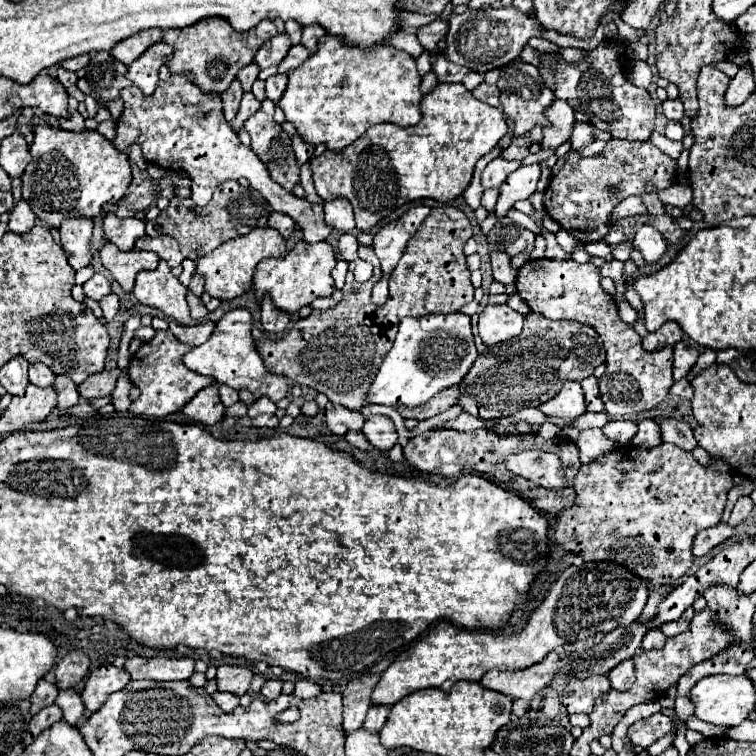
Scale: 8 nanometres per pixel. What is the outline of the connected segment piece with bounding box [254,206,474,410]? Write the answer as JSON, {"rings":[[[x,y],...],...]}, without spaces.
{"rings":[[[454,206],[432,208],[428,218],[422,222],[418,234],[410,238],[400,264],[388,278],[390,298],[382,306],[372,304],[374,282],[382,278],[378,258],[372,246],[360,246],[360,260],[368,260],[374,266],[374,274],[368,282],[360,284],[352,276],[352,266],[346,274],[346,286],[342,300],[330,310],[312,310],[308,318],[298,320],[300,330],[292,328],[282,340],[260,338],[254,340],[264,366],[274,372],[288,376],[300,386],[314,388],[328,396],[330,402],[346,406],[348,410],[360,410],[364,406],[366,390],[374,380],[382,358],[394,344],[398,322],[406,316],[426,314],[452,314],[464,304],[474,300],[474,288],[470,284],[470,270],[462,252],[466,240],[472,238],[472,226],[466,214]]]}

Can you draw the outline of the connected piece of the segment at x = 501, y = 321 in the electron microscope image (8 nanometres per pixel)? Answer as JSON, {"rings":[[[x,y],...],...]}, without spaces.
{"rings":[[[486,306],[480,312],[480,338],[486,346],[494,346],[506,340],[516,338],[522,332],[522,316],[514,312],[510,306]]]}

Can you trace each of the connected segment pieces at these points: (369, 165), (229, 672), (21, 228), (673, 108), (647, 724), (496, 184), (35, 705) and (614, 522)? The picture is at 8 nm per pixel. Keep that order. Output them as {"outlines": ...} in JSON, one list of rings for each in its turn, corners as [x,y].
{"outlines":[[[[438,84],[434,92],[422,98],[420,110],[422,110],[422,120],[416,126],[400,128],[396,124],[376,124],[370,126],[370,130],[362,138],[358,138],[342,152],[326,150],[322,156],[312,158],[314,186],[318,196],[322,200],[346,198],[354,208],[356,228],[362,232],[370,232],[382,218],[386,218],[396,208],[408,202],[430,198],[446,204],[456,200],[470,184],[476,162],[484,154],[494,150],[496,144],[508,132],[502,110],[476,100],[472,92],[468,92],[462,84]]],[[[218,666],[216,672],[216,686],[222,692],[232,692],[236,696],[242,696],[248,692],[252,680],[252,670],[246,666]]],[[[20,200],[20,202],[14,206],[14,210],[10,212],[8,230],[22,236],[22,234],[28,234],[28,230],[32,230],[34,224],[36,224],[36,216],[32,214],[30,206],[28,206],[24,200]]],[[[666,100],[666,102],[662,104],[662,108],[664,108],[664,116],[666,116],[668,120],[672,120],[672,122],[682,122],[682,118],[684,118],[684,108],[682,108],[682,102],[680,102],[680,100]]],[[[662,712],[646,718],[646,720],[638,720],[628,728],[628,738],[632,742],[632,746],[640,746],[640,748],[648,748],[652,746],[658,738],[662,738],[664,734],[668,734],[672,730],[672,720],[668,716],[664,716]]],[[[498,156],[498,158],[494,158],[486,168],[484,168],[484,172],[482,172],[482,186],[488,190],[488,188],[500,188],[502,186],[502,182],[504,182],[504,178],[512,172],[512,170],[516,170],[520,166],[520,162],[508,162],[508,160],[504,160],[502,156]]],[[[40,680],[38,686],[36,686],[36,690],[34,690],[34,694],[30,696],[30,702],[32,702],[30,712],[32,712],[32,714],[38,714],[42,708],[54,704],[56,696],[58,696],[56,684],[50,684],[50,682],[46,682],[46,680]]],[[[662,444],[652,450],[636,446],[620,446],[606,456],[584,464],[572,482],[576,490],[576,502],[572,508],[560,514],[556,526],[556,542],[586,562],[618,562],[634,572],[646,584],[672,584],[674,580],[688,574],[692,566],[692,542],[694,536],[720,522],[726,504],[726,494],[734,486],[728,464],[712,460],[710,468],[696,462],[692,452],[686,452],[674,444]]]]}

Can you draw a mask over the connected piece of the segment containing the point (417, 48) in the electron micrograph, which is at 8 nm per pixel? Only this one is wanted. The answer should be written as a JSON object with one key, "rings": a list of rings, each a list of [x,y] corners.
{"rings":[[[398,32],[398,34],[390,36],[390,38],[388,38],[388,44],[396,46],[396,48],[402,48],[404,52],[408,52],[408,54],[414,56],[414,58],[418,58],[418,56],[424,52],[424,48],[422,48],[420,42],[416,40],[416,36],[414,36],[414,34],[408,34],[408,32]]]}

